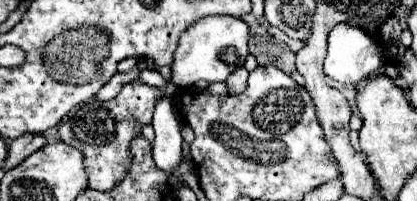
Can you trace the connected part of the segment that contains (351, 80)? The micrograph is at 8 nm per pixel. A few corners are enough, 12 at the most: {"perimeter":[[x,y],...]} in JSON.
{"perimeter":[[337,24],[325,74],[357,84],[383,64],[379,42]]}

